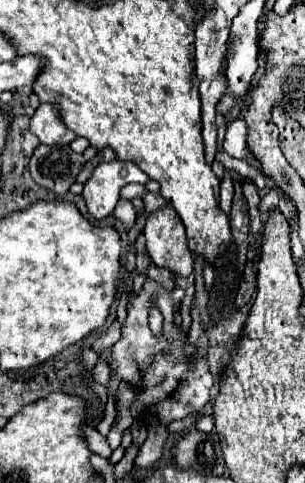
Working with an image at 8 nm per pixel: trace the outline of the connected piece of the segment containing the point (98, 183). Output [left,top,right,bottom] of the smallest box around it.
[83,158,151,220]

